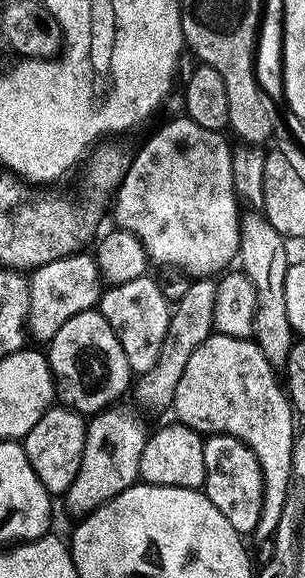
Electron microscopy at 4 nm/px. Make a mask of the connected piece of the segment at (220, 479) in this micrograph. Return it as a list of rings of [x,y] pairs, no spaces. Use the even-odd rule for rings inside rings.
[[[211,434],[204,439],[205,470],[207,482],[205,494],[233,522],[233,526],[241,534],[251,534],[255,531],[255,523],[259,517],[260,493],[263,490],[263,468],[251,448],[232,436]]]

